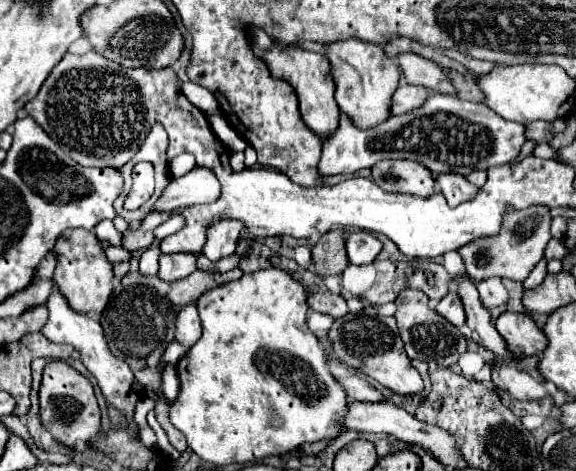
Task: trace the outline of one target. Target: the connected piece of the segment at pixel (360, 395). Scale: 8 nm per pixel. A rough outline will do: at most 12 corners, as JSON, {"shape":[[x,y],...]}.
{"shape":[[337,377],[355,401],[383,401],[385,397],[361,377]]}

